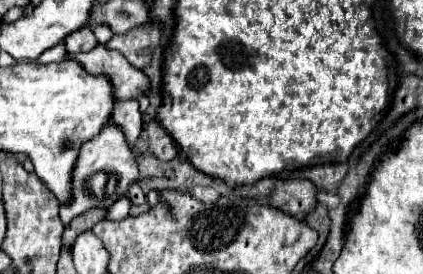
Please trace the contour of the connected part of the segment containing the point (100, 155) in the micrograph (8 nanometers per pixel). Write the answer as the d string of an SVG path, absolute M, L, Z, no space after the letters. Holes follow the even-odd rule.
M113 122L105 124L103 130L99 132L99 136L95 136L93 140L85 142L81 146L77 166L75 166L75 174L73 174L73 200L69 206L63 206L59 210L63 226L67 226L71 222L71 218L83 214L85 210L89 210L93 206L105 206L107 208L107 206L115 204L121 196L127 194L129 186L137 180L137 176L139 176L137 160L135 160L135 154L131 152L131 148L127 144L123 128L113 124ZM95 176L99 176L99 180ZM91 178L93 178L93 184L89 186Z

